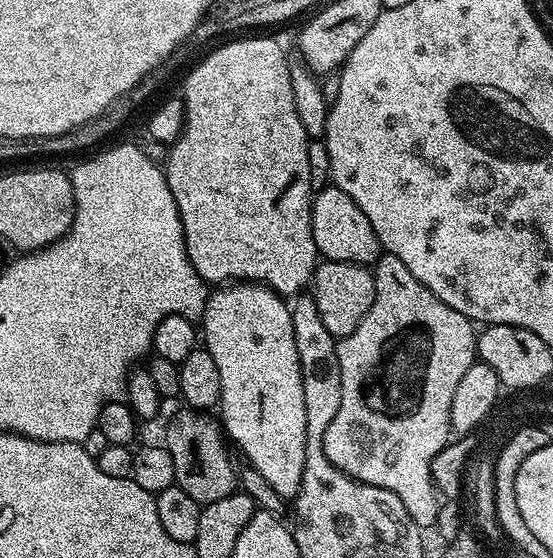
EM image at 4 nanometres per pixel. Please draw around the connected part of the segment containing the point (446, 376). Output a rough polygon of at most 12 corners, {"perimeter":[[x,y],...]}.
{"perimeter":[[382,254],[323,453],[435,526],[472,319]]}

